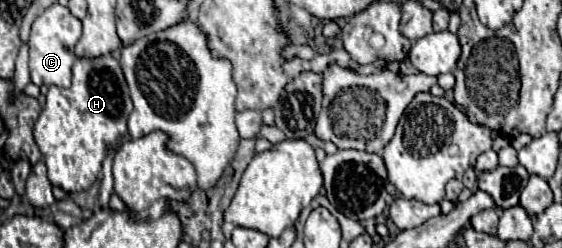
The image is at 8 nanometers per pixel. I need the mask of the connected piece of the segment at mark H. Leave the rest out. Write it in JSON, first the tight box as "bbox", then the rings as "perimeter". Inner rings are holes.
{"bbox":[34,54,132,192],"perimeter":[[[112,54],[76,58],[72,66],[72,86],[50,86],[44,110],[34,124],[34,138],[48,166],[50,182],[66,192],[88,190],[102,170],[108,148],[128,132],[126,120],[130,112],[132,100],[120,62]]]}

